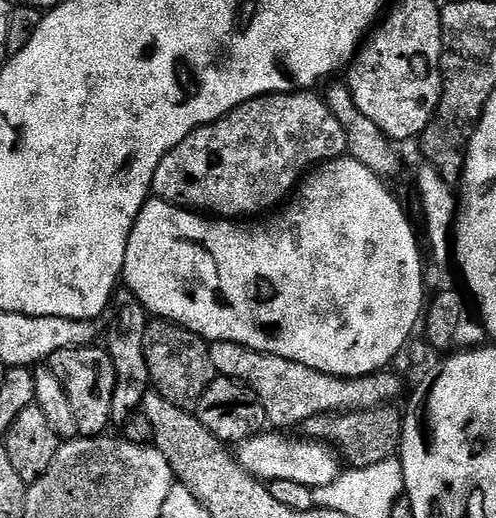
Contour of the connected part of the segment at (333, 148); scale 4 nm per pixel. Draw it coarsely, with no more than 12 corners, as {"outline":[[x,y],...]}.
{"outline":[[319,94],[260,95],[162,157],[151,194],[260,217],[348,155]]}

